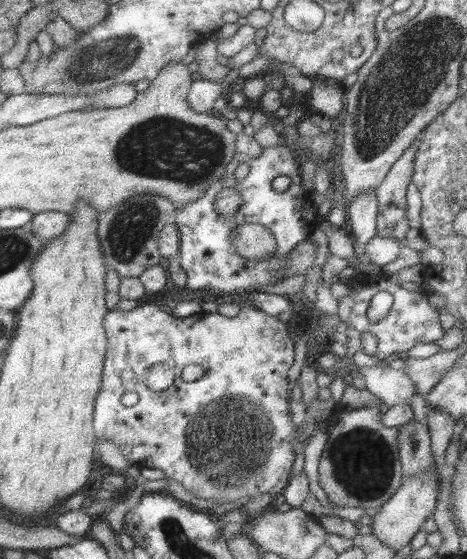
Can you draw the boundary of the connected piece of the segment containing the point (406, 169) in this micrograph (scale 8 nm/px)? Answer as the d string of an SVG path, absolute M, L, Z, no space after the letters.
M424 129L412 140L412 144L396 159L382 182L375 188L375 198L378 207L376 216L376 234L402 240L408 227L406 217L405 192L406 186L412 180L414 170L414 155L418 151L418 143L422 139Z

